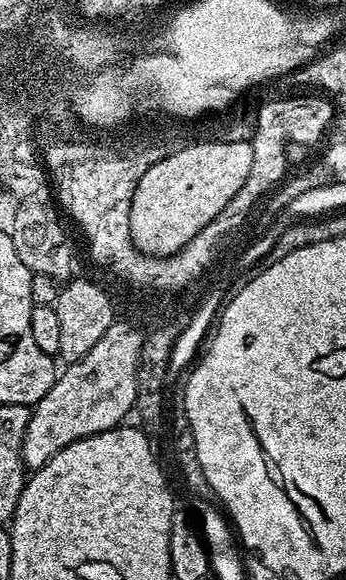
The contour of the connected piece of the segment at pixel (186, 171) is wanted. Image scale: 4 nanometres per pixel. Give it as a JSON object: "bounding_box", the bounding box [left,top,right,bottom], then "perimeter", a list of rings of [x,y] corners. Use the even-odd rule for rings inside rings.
{"bounding_box":[129,140,253,258],"perimeter":[[[214,140],[208,142],[199,142],[196,146],[187,146],[184,150],[172,149],[170,154],[161,159],[161,161],[153,164],[143,176],[133,192],[131,211],[129,212],[129,228],[131,229],[131,244],[134,249],[140,250],[143,254],[152,254],[155,258],[168,258],[170,254],[176,254],[182,246],[187,246],[189,240],[193,240],[193,236],[197,236],[203,231],[210,222],[221,212],[221,208],[225,208],[225,204],[229,204],[229,200],[233,200],[233,196],[237,196],[237,192],[241,192],[241,184],[245,184],[245,180],[249,176],[249,168],[253,168],[253,148],[250,141],[237,143],[217,143]]]}

